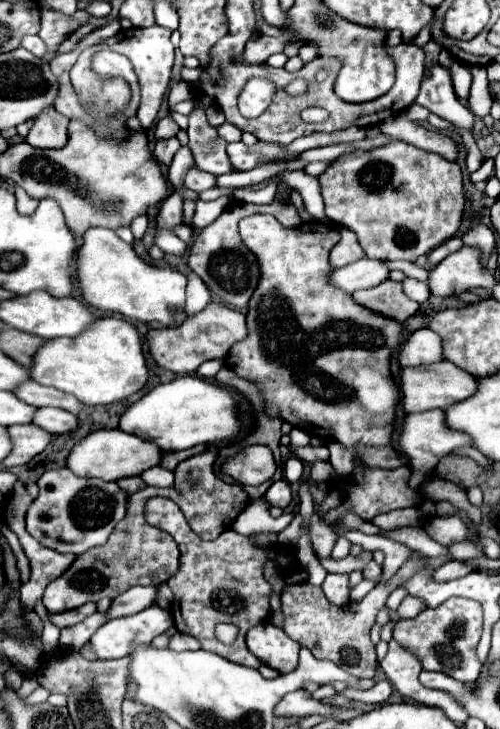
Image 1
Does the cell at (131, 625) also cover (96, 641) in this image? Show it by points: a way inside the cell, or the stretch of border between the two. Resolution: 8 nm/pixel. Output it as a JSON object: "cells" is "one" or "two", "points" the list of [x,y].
{"cells":"one","points":[[114,638]]}

